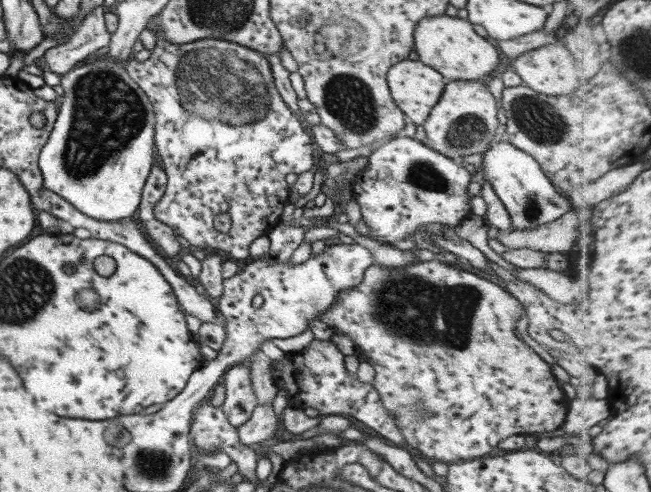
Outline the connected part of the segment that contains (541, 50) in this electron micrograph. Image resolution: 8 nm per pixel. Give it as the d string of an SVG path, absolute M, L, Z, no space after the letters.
M561 41L549 43L536 49L523 51L512 60L511 70L519 76L523 85L539 94L547 96L565 96L569 94L577 84L575 78L575 64L572 54L563 46Z

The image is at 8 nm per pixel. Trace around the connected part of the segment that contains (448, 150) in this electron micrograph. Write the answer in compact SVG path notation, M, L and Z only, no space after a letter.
M445 80L438 102L423 121L423 144L451 159L468 154L482 154L489 148L499 126L496 114L495 100L488 91L486 82Z

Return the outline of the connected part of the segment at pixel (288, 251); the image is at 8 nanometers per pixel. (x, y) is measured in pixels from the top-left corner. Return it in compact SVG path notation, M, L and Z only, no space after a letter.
M294 223L290 226L277 224L269 230L266 237L270 240L268 253L271 257L271 263L288 260L293 254L293 250L301 244L305 231L306 228Z

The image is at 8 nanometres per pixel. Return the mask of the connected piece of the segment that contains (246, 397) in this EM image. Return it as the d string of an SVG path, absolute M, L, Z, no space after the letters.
M241 363L234 365L223 374L220 382L225 387L225 398L219 408L229 424L237 428L251 416L257 404L251 386L249 366Z

